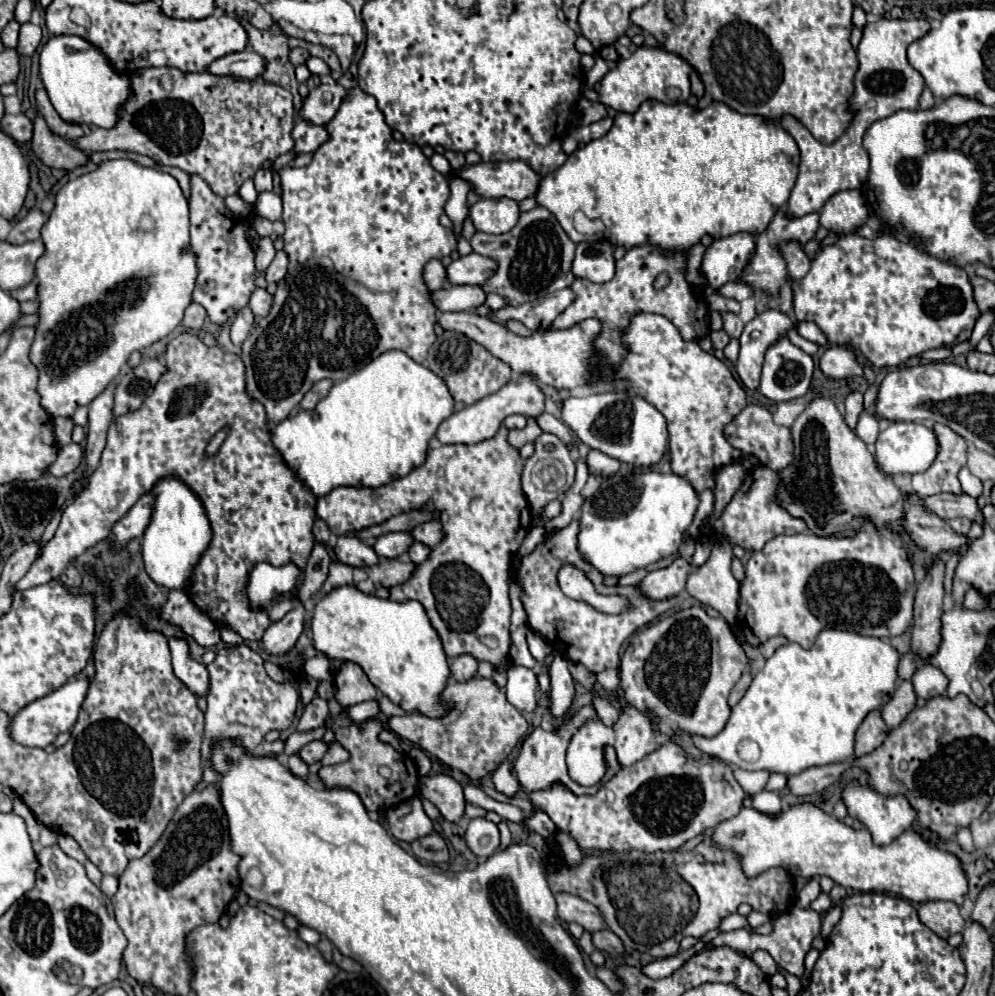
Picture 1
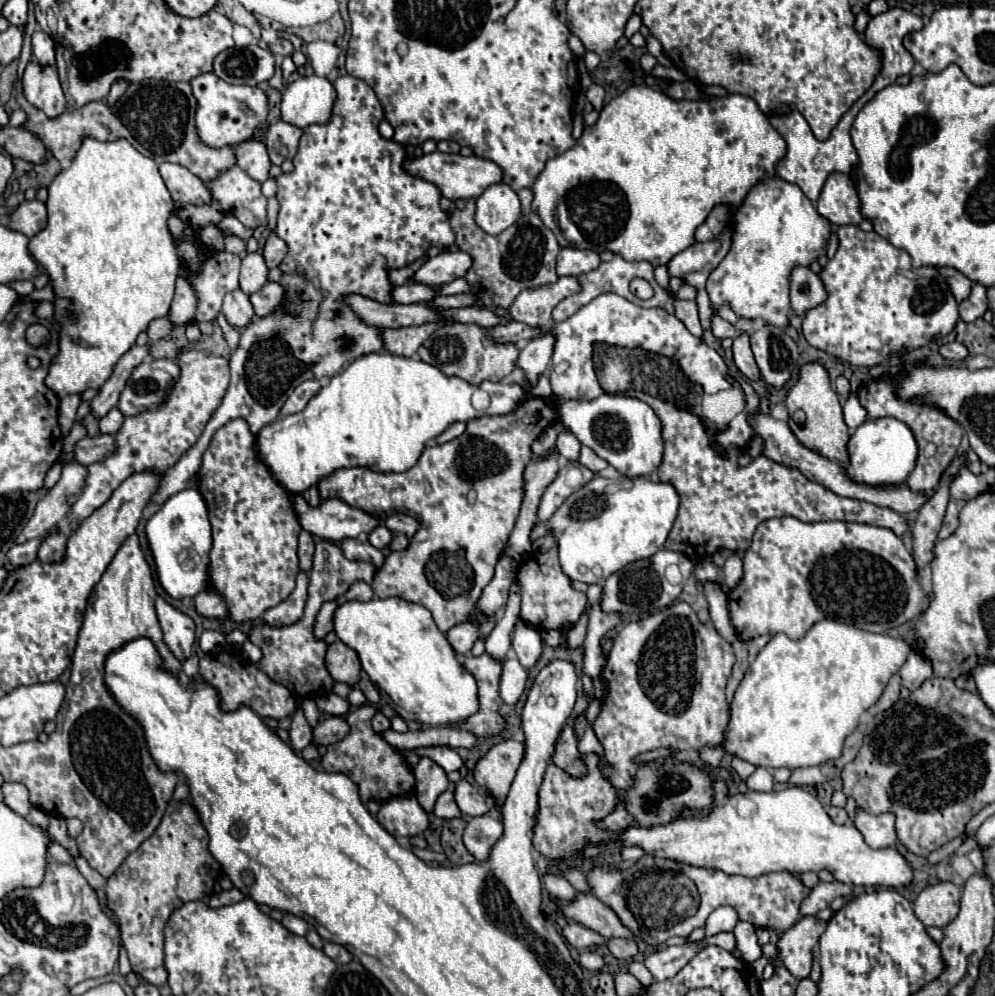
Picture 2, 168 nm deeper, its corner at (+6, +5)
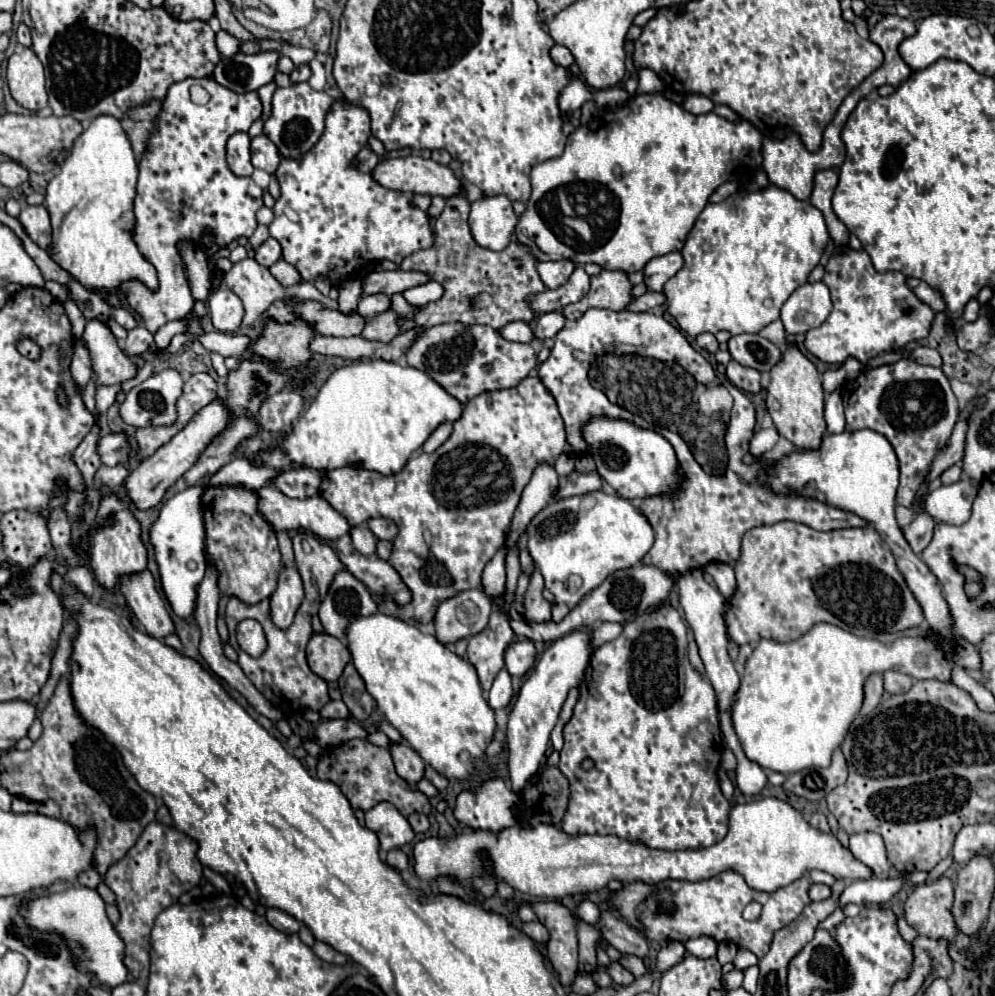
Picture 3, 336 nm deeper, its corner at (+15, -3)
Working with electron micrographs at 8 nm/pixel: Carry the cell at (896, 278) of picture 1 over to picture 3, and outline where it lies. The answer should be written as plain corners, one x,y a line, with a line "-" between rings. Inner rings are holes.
837,248
825,266
823,282
831,292
833,310
825,324
805,334
803,342
821,362
841,366
847,358
857,358
861,364
867,364
867,360
885,350
901,348
929,336
935,312
915,296
901,272
879,274
865,250

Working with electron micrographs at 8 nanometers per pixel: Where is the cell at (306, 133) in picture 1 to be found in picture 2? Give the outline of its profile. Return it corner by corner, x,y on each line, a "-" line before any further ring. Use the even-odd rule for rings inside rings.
276,122
266,130
266,148
272,164
280,166
286,158
294,158
298,150
298,140
302,136
300,128
286,122

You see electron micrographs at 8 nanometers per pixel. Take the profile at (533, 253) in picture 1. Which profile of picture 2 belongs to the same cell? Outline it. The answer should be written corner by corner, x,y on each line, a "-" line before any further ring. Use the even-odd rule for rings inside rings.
468,200
464,210
452,210
450,226
456,234
456,246
472,256
472,266
466,272
464,280
470,284
472,296
476,292
476,306
504,308
508,312
514,298
522,290
558,280
556,256
560,252
560,246
552,230
542,224
538,214
526,212
514,226
498,236
490,236
482,232
482,228
478,228
478,224
474,222
474,202

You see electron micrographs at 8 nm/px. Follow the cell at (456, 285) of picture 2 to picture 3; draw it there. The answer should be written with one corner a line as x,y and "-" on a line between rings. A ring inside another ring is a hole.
435,280
403,292
403,298
405,298
409,304
413,304
413,306
425,306
425,304
429,304
429,302
433,302
433,300
439,300
441,296
443,296
443,288
441,288
441,284
437,284

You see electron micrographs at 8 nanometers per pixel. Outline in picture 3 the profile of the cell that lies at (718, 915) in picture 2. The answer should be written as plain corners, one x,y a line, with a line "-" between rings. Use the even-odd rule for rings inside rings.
697,936
697,938
685,942
687,952
697,956
697,958
711,958
711,956
715,956
717,954
717,946
719,946
719,942
713,940
713,936

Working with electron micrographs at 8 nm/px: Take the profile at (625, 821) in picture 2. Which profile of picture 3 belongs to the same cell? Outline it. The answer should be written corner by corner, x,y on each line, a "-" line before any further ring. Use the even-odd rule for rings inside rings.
665,604
665,606
659,606
651,614
639,616
633,622
625,624
623,632
617,640
607,642
593,652
591,662
585,670
585,680
579,684
579,690
581,690
581,694
579,694
579,702
573,710
573,718
563,730
565,746
561,750
561,762
559,762
561,772
571,782
571,800
569,800
567,814
561,822
563,832
567,832
567,834
593,834
593,832
615,834
625,840
641,840
649,848
705,848
709,844
715,844
717,840
723,840
725,832
727,832
729,802
721,794
721,788
717,782
717,768
719,768
721,754
725,750
721,728
719,728
717,696
715,696
711,682
689,664
687,628
683,624
683,618
677,614
677,610
671,604
-
585,758
591,758
595,762
595,766
591,770
583,770
579,766

